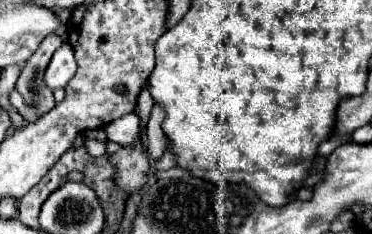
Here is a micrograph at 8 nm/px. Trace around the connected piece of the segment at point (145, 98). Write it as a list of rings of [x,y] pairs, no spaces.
[[[147,82],[147,84],[143,86],[143,92],[139,94],[137,108],[135,108],[135,114],[141,118],[141,124],[147,122],[149,112],[151,112],[151,106],[153,106],[153,98],[151,98],[151,92],[149,92],[149,82]]]

